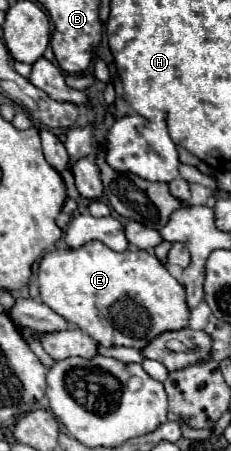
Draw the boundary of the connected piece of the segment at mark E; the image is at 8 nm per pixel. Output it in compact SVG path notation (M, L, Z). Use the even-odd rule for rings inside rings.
M91 241L81 249L59 247L47 253L39 263L37 283L39 295L45 305L65 317L69 323L75 323L81 331L91 335L103 347L121 345L143 351L143 345L159 337L159 333L185 329L191 317L191 307L187 303L183 285L167 271L167 267L153 253L147 253L143 249L127 249L123 253L117 253L101 241Z

